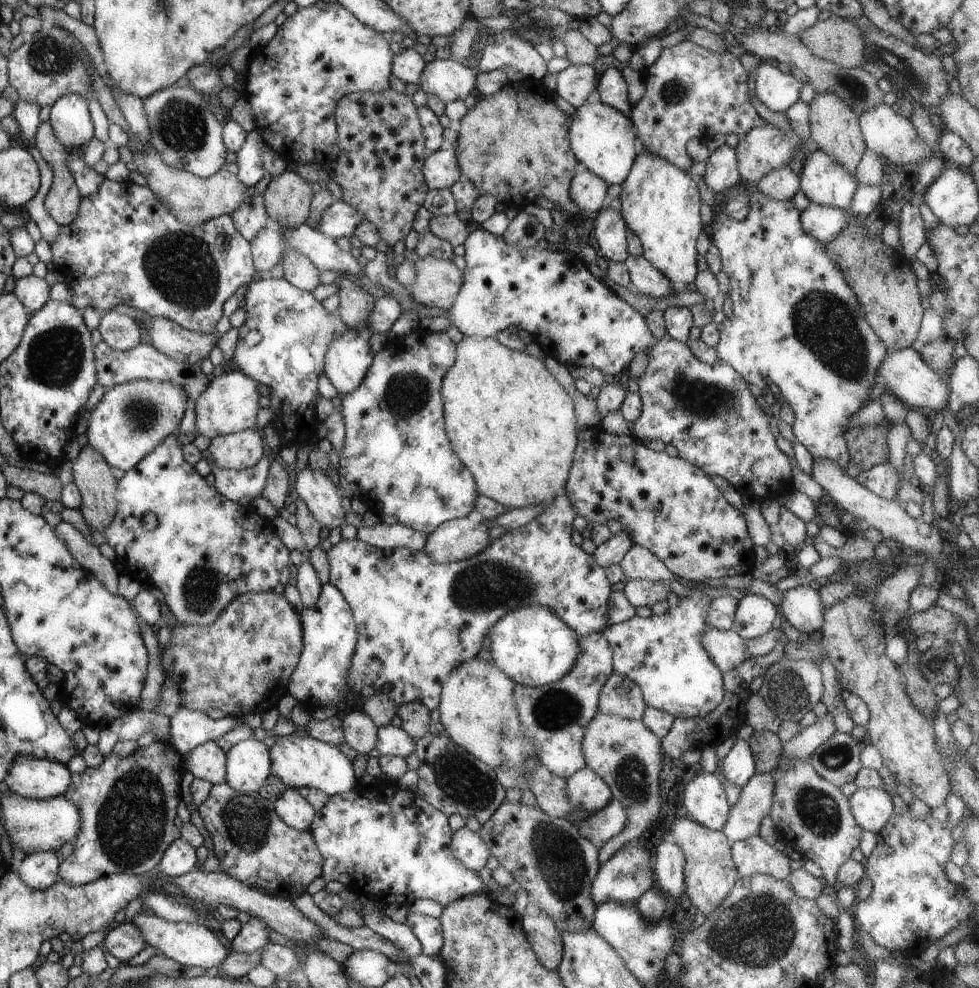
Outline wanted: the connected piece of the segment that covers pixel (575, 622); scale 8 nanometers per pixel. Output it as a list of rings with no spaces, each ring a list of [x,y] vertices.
[[[560,494],[552,503],[530,522],[519,526],[515,529],[507,529],[507,532],[495,538],[482,552],[471,556],[468,560],[459,560],[456,562],[435,563],[423,550],[410,550],[405,548],[393,548],[384,550],[372,547],[360,539],[344,540],[332,545],[327,550],[327,558],[329,560],[329,582],[332,583],[344,595],[346,602],[350,605],[353,612],[354,622],[357,624],[358,640],[354,654],[351,656],[351,665],[347,672],[347,696],[362,696],[362,698],[370,698],[374,695],[384,695],[393,700],[397,706],[408,703],[422,703],[431,712],[439,708],[441,690],[446,681],[450,678],[450,673],[463,662],[478,656],[478,652],[482,648],[484,637],[489,634],[490,628],[496,624],[507,612],[513,611],[524,605],[538,605],[540,607],[549,608],[558,618],[561,618],[577,636],[587,635],[593,632],[603,632],[608,626],[606,624],[606,615],[608,612],[607,602],[612,590],[611,582],[606,578],[605,568],[596,564],[594,557],[587,554],[581,547],[572,543],[571,532],[572,521],[576,517],[575,510],[571,507],[571,500],[566,494]]]

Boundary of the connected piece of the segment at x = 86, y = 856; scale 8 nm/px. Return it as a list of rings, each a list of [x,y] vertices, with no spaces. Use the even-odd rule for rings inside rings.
[[[154,741],[148,747],[138,747],[123,758],[110,753],[99,768],[88,767],[84,773],[72,774],[72,783],[63,796],[81,810],[81,832],[74,842],[72,854],[59,866],[59,876],[69,885],[87,885],[114,873],[146,875],[154,871],[169,846],[180,838],[174,824],[176,806],[180,804],[182,756],[173,746]]]

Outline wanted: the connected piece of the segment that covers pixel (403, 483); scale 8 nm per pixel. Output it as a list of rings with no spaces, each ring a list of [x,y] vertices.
[[[424,327],[413,329],[408,336],[388,340],[383,350],[373,355],[371,367],[368,368],[362,384],[354,389],[354,392],[339,398],[338,410],[343,416],[345,424],[345,447],[339,458],[339,476],[342,489],[342,496],[350,500],[358,498],[367,506],[368,511],[374,512],[379,517],[396,516],[397,522],[415,531],[429,535],[435,528],[438,528],[446,521],[467,517],[474,509],[474,503],[479,492],[476,490],[476,483],[471,472],[462,464],[462,461],[453,451],[445,429],[445,418],[443,413],[443,398],[441,395],[441,382],[449,368],[454,366],[457,359],[457,344],[446,334],[446,331],[429,331]]]

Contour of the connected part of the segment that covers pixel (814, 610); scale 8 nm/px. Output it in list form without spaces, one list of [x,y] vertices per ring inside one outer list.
[[[799,585],[782,592],[783,597],[775,602],[780,617],[787,620],[804,636],[822,628],[825,619],[823,604],[817,591]]]

